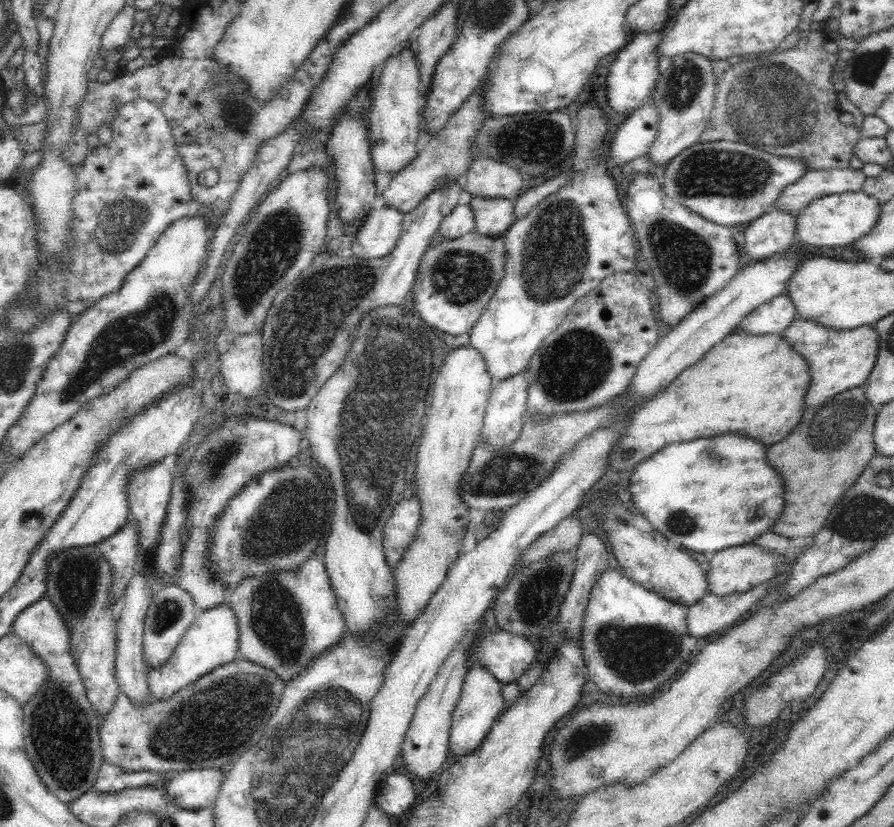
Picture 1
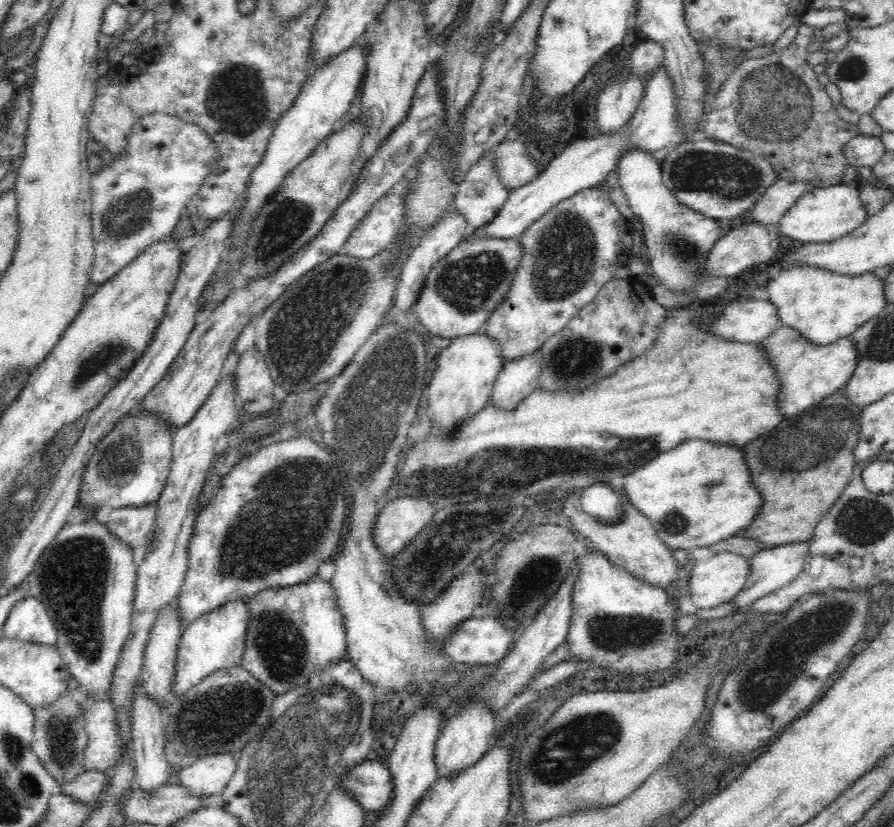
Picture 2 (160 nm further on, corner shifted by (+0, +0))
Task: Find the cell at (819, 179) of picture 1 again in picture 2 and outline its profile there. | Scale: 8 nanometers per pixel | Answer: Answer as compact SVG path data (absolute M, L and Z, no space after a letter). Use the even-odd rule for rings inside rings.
M776 179L766 192L758 198L752 208L744 214L742 219L760 225L778 225L786 210L808 190L813 190L810 183L804 181L786 181Z

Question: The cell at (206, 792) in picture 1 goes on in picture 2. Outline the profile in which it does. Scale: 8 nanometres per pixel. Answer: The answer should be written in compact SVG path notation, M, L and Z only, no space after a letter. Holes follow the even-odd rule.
M213 753L198 758L194 763L183 764L178 772L174 770L174 780L195 794L222 794L236 772L237 757L234 753Z

